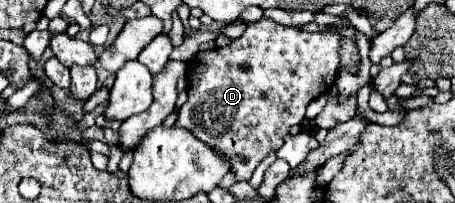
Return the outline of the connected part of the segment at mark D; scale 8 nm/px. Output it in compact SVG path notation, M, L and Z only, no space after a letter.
M263 16L261 20L257 22L251 22L247 24L247 30L241 38L233 40L229 46L225 48L213 48L213 50L207 50L207 52L199 52L195 54L189 62L187 62L187 102L177 110L177 122L175 126L179 128L185 128L189 132L193 132L199 140L203 140L207 146L215 148L215 152L223 158L229 160L231 168L229 172L235 174L235 180L241 182L241 180L249 180L253 170L259 166L259 162L273 150L279 150L281 144L283 144L283 138L289 134L289 128L295 126L295 124L301 124L303 118L305 118L305 108L311 100L319 98L321 94L327 94L331 90L331 86L335 84L335 78L337 78L337 72L339 72L339 42L341 42L341 36L337 32L317 32L317 34L311 34L311 32L305 32L305 30L299 30L299 28L289 28L289 26L281 26L273 20L269 20L267 16Z

